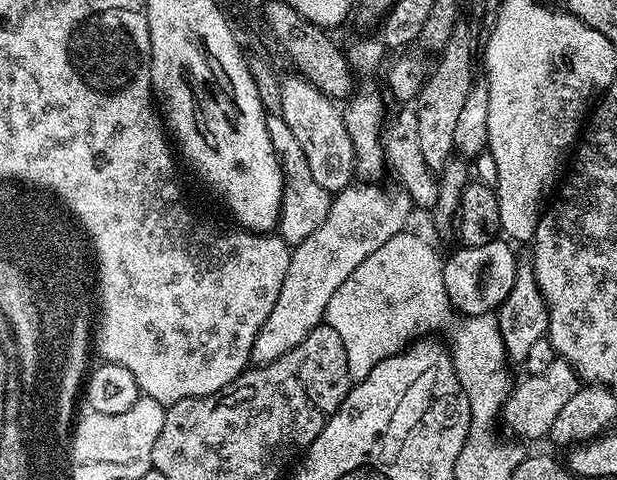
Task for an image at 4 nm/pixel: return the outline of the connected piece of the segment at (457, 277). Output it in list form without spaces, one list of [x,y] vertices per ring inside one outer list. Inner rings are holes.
[[[492,239],[484,246],[459,247],[459,250],[443,261],[443,291],[452,306],[459,305],[463,315],[481,317],[498,310],[499,305],[511,293],[515,282],[517,258],[512,246],[503,239]]]

